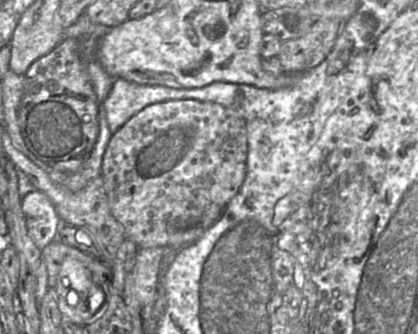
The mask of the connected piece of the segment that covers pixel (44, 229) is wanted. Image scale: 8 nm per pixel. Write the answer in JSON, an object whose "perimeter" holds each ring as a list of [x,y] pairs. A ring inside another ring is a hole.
{"perimeter":[[[35,190],[22,197],[21,210],[25,216],[27,232],[39,249],[55,241],[60,219],[44,193]]]}

